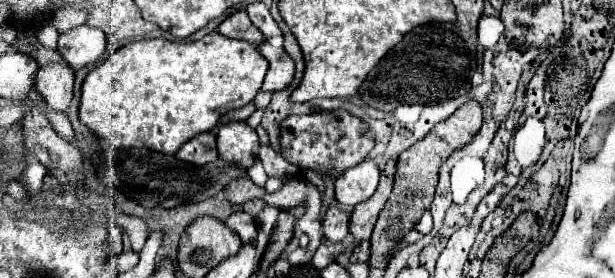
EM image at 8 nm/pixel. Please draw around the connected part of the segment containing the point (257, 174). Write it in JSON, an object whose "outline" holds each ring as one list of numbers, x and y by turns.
{"outline":[[257,158,253,166,249,168,248,175,256,185,262,188,268,179,268,176,259,158]]}

